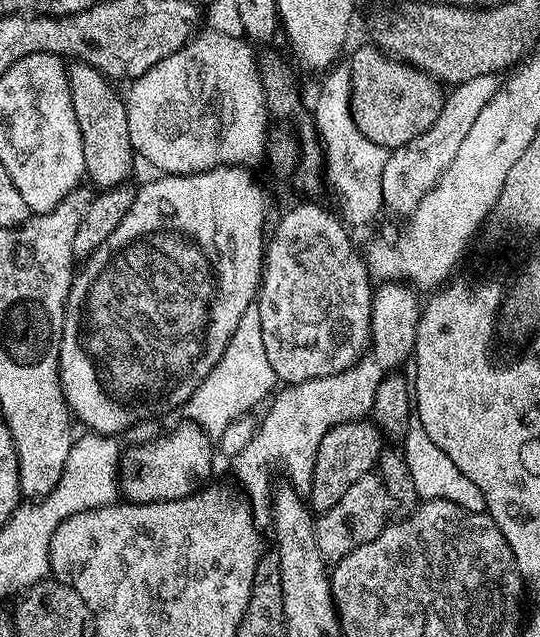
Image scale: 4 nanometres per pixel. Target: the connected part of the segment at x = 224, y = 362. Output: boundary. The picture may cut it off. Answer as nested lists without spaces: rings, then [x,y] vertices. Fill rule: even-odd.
[[[255,302],[240,316],[232,340],[225,348],[224,356],[194,390],[186,409],[192,416],[191,421],[201,426],[211,439],[216,440],[222,436],[228,424],[249,413],[260,401],[264,402],[275,391],[277,384],[278,379],[270,366],[262,339],[260,308]]]

